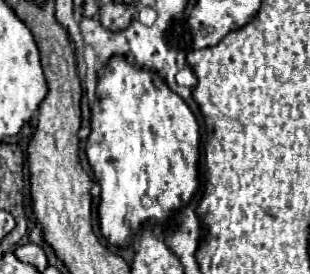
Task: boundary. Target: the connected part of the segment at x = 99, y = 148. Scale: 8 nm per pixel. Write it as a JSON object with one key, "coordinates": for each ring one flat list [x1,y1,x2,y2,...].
{"coordinates":[[112,56,98,76,86,156,102,188,100,232,110,244,126,248,146,228,146,220,164,230,168,216,192,200,198,188,200,128,188,104,156,72]]}

